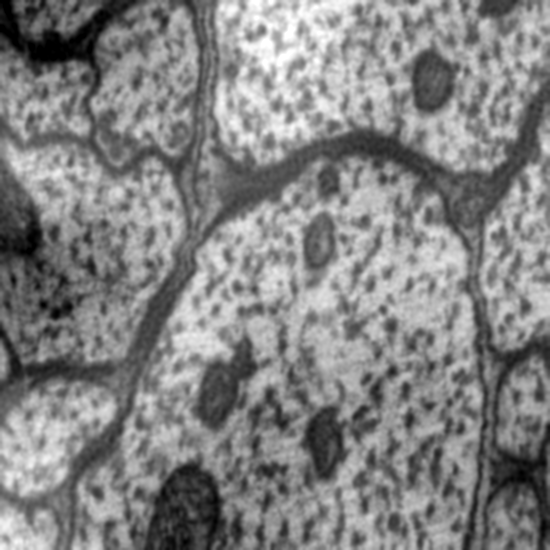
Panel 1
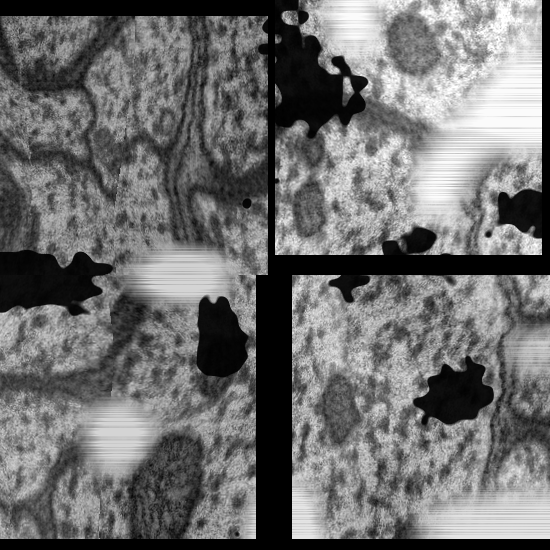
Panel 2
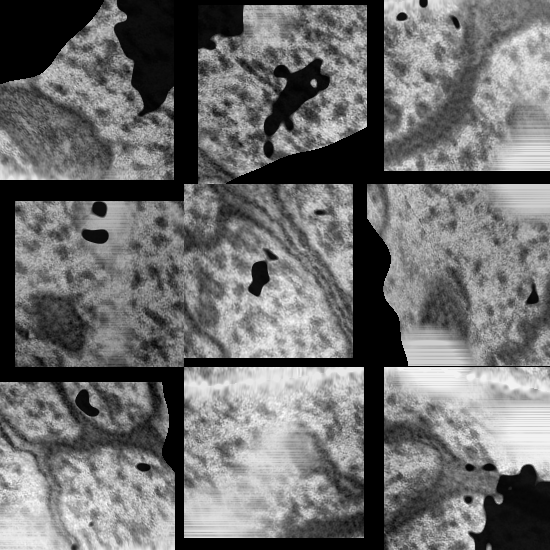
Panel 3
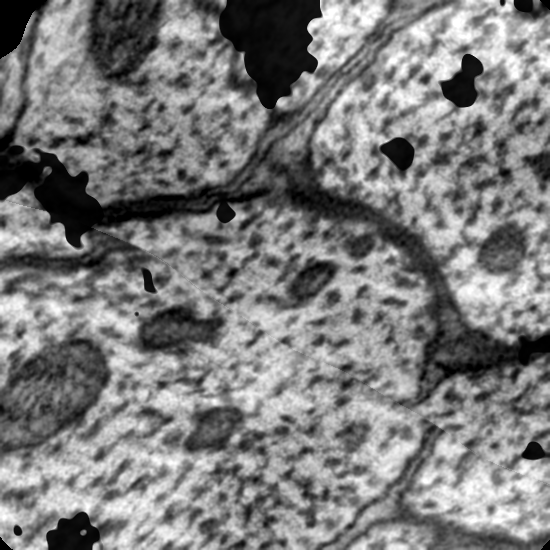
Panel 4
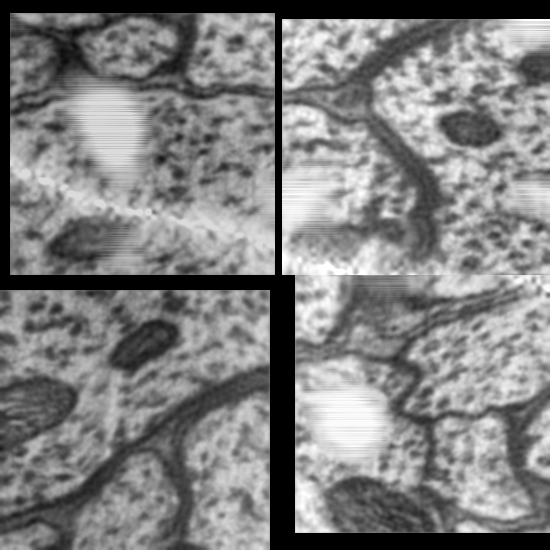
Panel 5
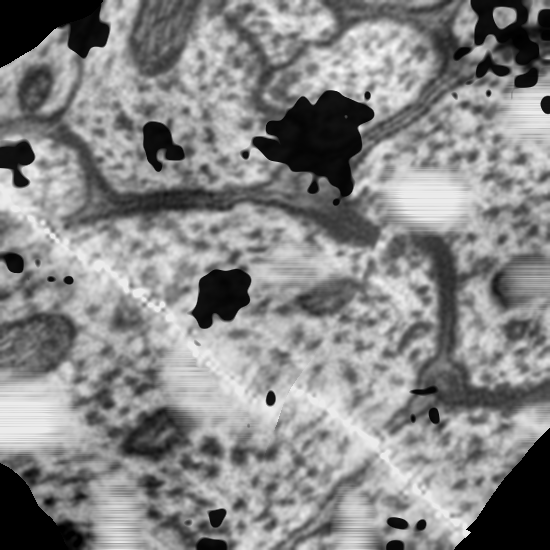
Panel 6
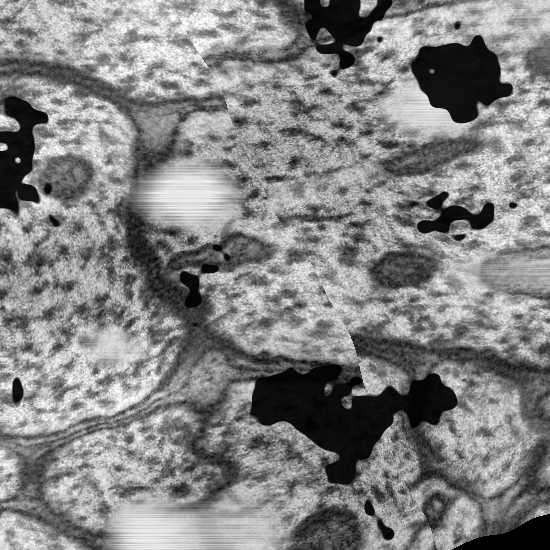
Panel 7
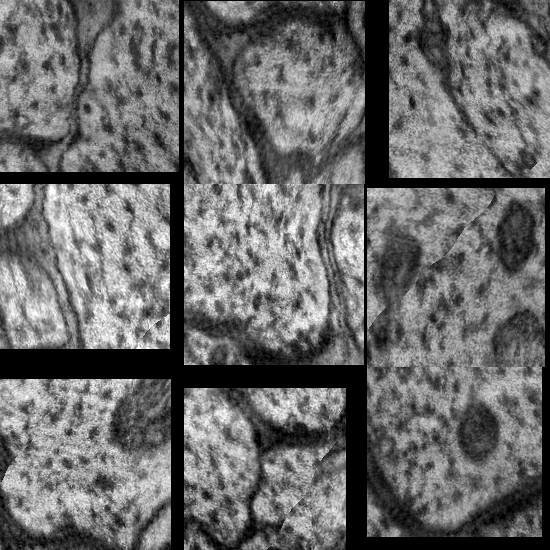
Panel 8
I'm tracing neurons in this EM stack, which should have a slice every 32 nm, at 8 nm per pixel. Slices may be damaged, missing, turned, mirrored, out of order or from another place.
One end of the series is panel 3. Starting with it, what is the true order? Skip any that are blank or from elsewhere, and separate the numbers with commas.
3, 2, 4, 1, 6, 5, 8, 7

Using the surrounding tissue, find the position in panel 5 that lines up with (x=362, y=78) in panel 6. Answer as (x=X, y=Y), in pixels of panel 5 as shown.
(x=500, y=358)

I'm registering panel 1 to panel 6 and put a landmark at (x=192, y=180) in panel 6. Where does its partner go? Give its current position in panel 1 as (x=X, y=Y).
(x=154, y=282)

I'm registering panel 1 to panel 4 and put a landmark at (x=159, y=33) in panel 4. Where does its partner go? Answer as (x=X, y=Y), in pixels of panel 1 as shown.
(x=27, y=189)

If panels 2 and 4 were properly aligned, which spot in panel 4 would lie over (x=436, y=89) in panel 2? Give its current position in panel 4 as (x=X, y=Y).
(x=488, y=286)

